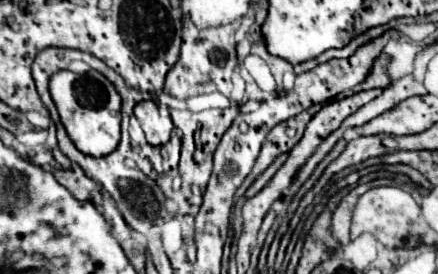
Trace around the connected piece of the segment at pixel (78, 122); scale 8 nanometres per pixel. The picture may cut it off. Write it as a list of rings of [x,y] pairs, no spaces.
[[[68,69],[58,71],[50,79],[50,95],[58,109],[60,121],[66,127],[74,145],[92,157],[112,153],[120,141],[120,97],[114,85],[98,71],[86,75],[72,73]]]

